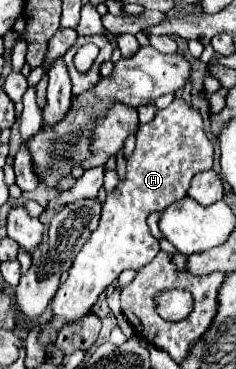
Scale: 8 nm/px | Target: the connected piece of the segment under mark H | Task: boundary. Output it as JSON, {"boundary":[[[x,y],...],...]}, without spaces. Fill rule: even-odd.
{"boundary":[[[175,98],[163,110],[157,110],[149,124],[139,126],[135,150],[127,158],[125,180],[119,180],[115,190],[107,194],[97,230],[83,244],[69,268],[69,278],[59,286],[51,302],[53,318],[45,324],[39,338],[43,344],[51,344],[61,326],[89,314],[99,294],[107,290],[123,270],[139,270],[157,256],[159,240],[151,236],[147,216],[151,212],[163,212],[169,204],[185,198],[191,178],[197,172],[211,170],[213,162],[213,144],[205,134],[203,118],[199,110],[181,98]]]}

